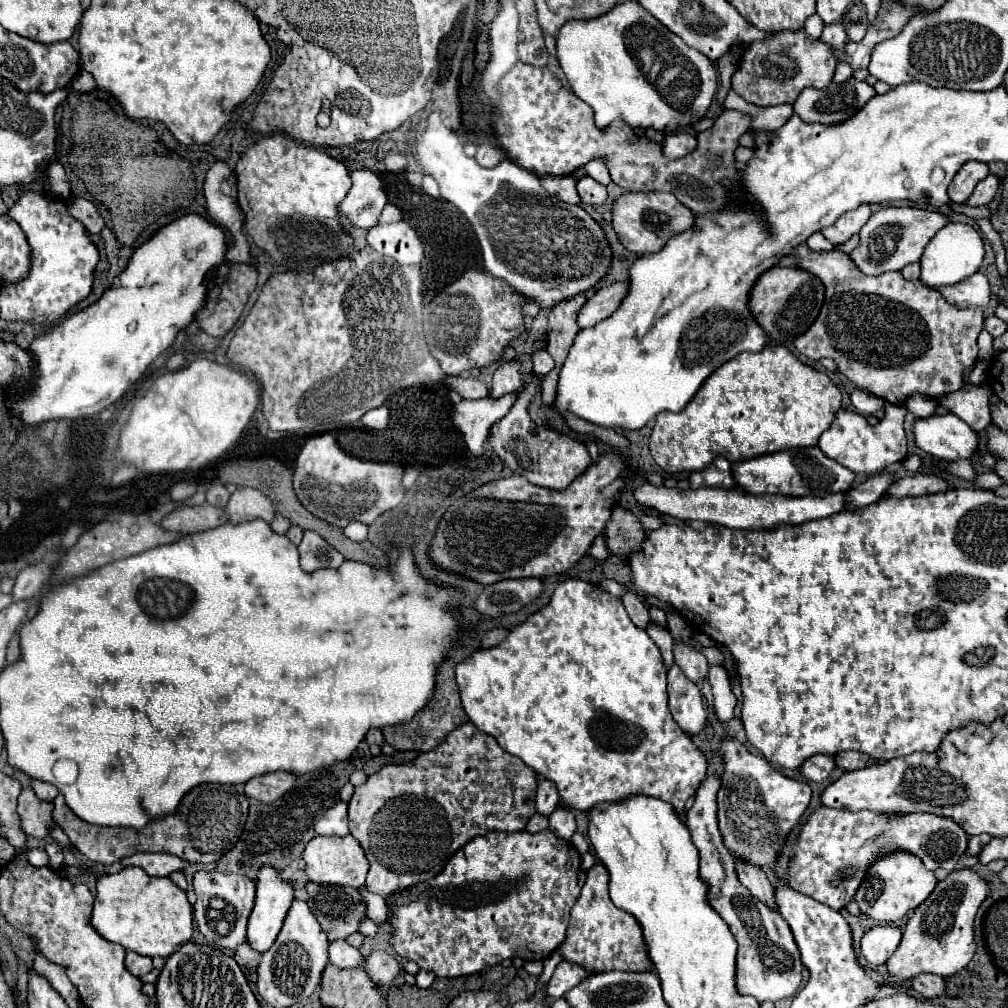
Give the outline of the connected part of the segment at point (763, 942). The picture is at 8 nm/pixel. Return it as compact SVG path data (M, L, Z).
M715 775L707 777L697 789L693 807L687 811L687 827L701 855L699 877L709 885L709 897L707 897L709 905L729 925L735 941L739 943L737 973L735 973L737 991L741 995L755 997L759 1003L779 1001L779 999L791 997L801 985L801 973L803 973L801 955L785 919L777 911L773 911L767 903L761 903L759 899L755 899L747 891L747 887L741 887L737 879L737 873L733 867L733 855L725 847L723 837L717 827L717 815L715 815L717 801L715 799L721 787L719 781L721 779Z

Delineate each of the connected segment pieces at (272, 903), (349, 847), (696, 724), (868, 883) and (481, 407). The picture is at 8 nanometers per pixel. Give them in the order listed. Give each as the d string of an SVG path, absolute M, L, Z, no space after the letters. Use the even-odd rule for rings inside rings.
M263 867L257 877L257 899L247 925L247 943L251 949L263 953L273 945L291 901L293 887L281 881L273 867Z
M353 835L345 837L315 837L303 851L305 873L315 883L331 883L331 885L349 885L349 887L363 887L367 875L367 859L361 851L359 841Z
M677 665L669 669L667 695L669 711L677 725L689 735L699 735L707 725L707 709L703 705L699 687L687 679Z
M909 853L887 855L869 869L869 875L865 877L865 883L861 883L855 901L863 915L879 923L895 923L907 917L909 911L917 909L935 889L935 883L937 883L935 875L927 871L925 865L915 855Z
M505 395L501 399L475 399L475 401L459 401L453 405L451 423L463 435L467 447L475 453L483 453L483 439L487 437L489 427L509 413L515 397Z

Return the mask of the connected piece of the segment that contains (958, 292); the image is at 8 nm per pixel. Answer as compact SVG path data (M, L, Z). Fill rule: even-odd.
M975 273L961 283L949 285L949 287L937 287L937 291L955 307L981 307L985 309L989 305L991 289L985 275Z

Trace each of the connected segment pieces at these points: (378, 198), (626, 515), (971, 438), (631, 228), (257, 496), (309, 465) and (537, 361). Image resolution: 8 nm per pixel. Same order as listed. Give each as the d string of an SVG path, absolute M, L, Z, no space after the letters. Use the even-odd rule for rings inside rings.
M367 169L351 173L351 189L347 197L337 205L337 211L359 229L371 229L379 223L379 215L387 203L381 179Z
M613 507L613 515L605 525L603 537L609 553L625 559L641 551L641 545L647 539L647 529L631 511Z
M931 415L913 423L917 449L939 459L973 459L979 449L979 435L957 415Z
M623 193L615 199L613 207L613 229L621 245L637 255L659 251L671 237L693 227L693 213L681 207L677 199L669 193Z
M237 487L237 491L227 503L227 515L231 523L243 523L253 519L263 519L271 523L275 517L275 507L271 499L263 495L259 489Z
M325 433L309 439L299 451L297 469L293 475L293 489L301 505L329 525L345 527L351 521L371 525L379 515L401 503L405 495L405 487L401 485L403 473L403 467L393 463L373 463L349 457L339 449L335 439ZM355 479L361 481L357 481L355 485ZM343 487L345 493L339 493Z
M547 351L537 352L532 355L532 361L534 365L534 372L536 372L537 366L539 369L539 375L547 375L551 369L553 369L553 359Z

